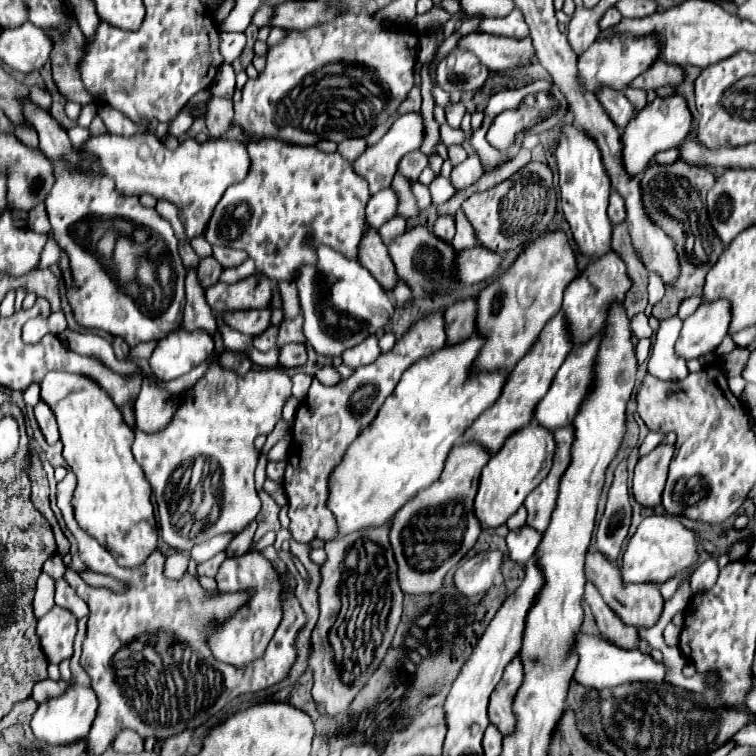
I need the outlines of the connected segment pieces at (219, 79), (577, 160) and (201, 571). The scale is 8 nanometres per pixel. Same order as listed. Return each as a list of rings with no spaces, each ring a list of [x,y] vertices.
[[[223,64],[210,86],[211,94],[223,96],[225,98],[233,98],[236,85],[236,74],[230,64]]]
[[[563,126],[563,138],[557,146],[557,170],[559,170],[559,188],[561,188],[561,206],[563,214],[571,226],[573,240],[579,248],[579,254],[587,258],[601,258],[611,252],[611,234],[613,224],[607,218],[607,200],[611,192],[609,174],[603,168],[601,152],[593,138],[575,126]]]
[[[219,552],[217,556],[209,558],[207,562],[201,562],[201,564],[197,566],[197,574],[199,574],[199,576],[211,576],[211,578],[213,578],[225,558],[227,558],[227,554],[225,554],[225,552]]]

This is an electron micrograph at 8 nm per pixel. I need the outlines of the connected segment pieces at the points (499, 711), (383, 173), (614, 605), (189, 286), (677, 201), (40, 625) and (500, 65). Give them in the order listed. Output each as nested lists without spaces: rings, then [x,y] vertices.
[[[513,656],[513,660],[507,664],[503,678],[499,680],[499,684],[495,686],[491,700],[489,700],[489,720],[491,724],[495,724],[499,728],[501,734],[507,734],[513,730],[513,712],[511,712],[511,702],[517,694],[517,688],[521,686],[523,680],[523,666],[521,666],[521,658]]]
[[[405,112],[405,114],[401,114],[401,116],[393,122],[393,126],[389,128],[389,132],[387,132],[375,146],[369,146],[369,148],[353,162],[355,172],[359,172],[359,174],[369,182],[371,194],[379,192],[381,188],[391,186],[393,176],[395,176],[397,162],[399,162],[401,156],[405,156],[407,152],[419,150],[423,138],[425,138],[425,122],[423,122],[423,114],[421,114],[421,112]]]
[[[589,550],[587,554],[585,574],[587,574],[587,580],[591,580],[599,588],[607,606],[615,610],[615,614],[621,620],[625,620],[625,624],[635,626],[635,628],[639,626],[651,628],[659,620],[665,606],[665,598],[661,596],[661,590],[659,590],[661,584],[621,584],[619,568],[613,562],[609,562],[601,552],[595,552],[595,550]]]
[[[187,270],[185,276],[186,303],[183,312],[183,328],[187,331],[204,329],[209,334],[215,334],[217,322],[209,304],[205,304],[203,290],[197,280],[197,270]]]
[[[681,160],[665,166],[651,162],[649,168],[643,172],[641,192],[643,192],[645,210],[649,212],[649,218],[675,242],[675,250],[679,258],[677,280],[671,286],[667,286],[663,300],[653,306],[653,316],[657,320],[673,316],[683,298],[701,296],[705,276],[711,270],[711,266],[715,266],[715,262],[723,252],[723,244],[717,238],[717,234],[713,230],[711,232],[703,230],[703,226],[707,224],[705,194],[713,184],[715,184],[715,178],[707,168],[689,166]]]
[[[53,606],[37,620],[37,636],[51,664],[59,664],[73,654],[73,638],[77,634],[77,618],[61,606]]]
[[[471,32],[461,36],[457,48],[469,48],[469,52],[475,52],[475,56],[493,72],[513,70],[521,62],[529,62],[535,54],[529,38],[513,40],[485,32]]]

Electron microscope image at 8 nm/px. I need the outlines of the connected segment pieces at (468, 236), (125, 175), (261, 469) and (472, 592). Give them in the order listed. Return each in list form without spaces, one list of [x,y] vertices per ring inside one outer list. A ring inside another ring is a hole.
[[[461,210],[455,212],[455,224],[457,224],[457,234],[455,234],[455,238],[453,238],[455,250],[479,246],[479,244],[477,244],[477,238],[473,238],[473,228],[471,228],[469,220],[465,220],[465,212],[461,212]]]
[[[139,132],[133,136],[115,136],[115,134],[99,134],[89,138],[79,152],[89,152],[93,158],[79,158],[81,168],[93,164],[93,160],[101,166],[101,176],[109,176],[115,182],[117,192],[123,196],[139,196],[151,194],[155,198],[165,198],[179,208],[179,218],[185,228],[185,236],[189,240],[205,234],[205,224],[209,224],[209,216],[213,208],[225,194],[225,190],[233,182],[241,182],[249,170],[247,148],[239,140],[207,140],[199,144],[195,138],[183,140],[175,150],[163,146],[163,142],[147,132]]]
[[[260,453],[257,468],[255,470],[255,488],[258,493],[262,490],[263,484],[266,480],[266,464],[267,456]]]
[[[499,550],[479,552],[465,560],[455,572],[455,588],[463,596],[477,596],[491,588],[495,576],[503,568],[503,554]]]

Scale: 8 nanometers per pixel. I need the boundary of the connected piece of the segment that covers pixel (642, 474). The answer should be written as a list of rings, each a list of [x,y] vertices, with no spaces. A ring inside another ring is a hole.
[[[661,444],[637,462],[633,476],[633,496],[641,508],[649,510],[661,502],[661,492],[667,480],[671,456],[673,446]]]

